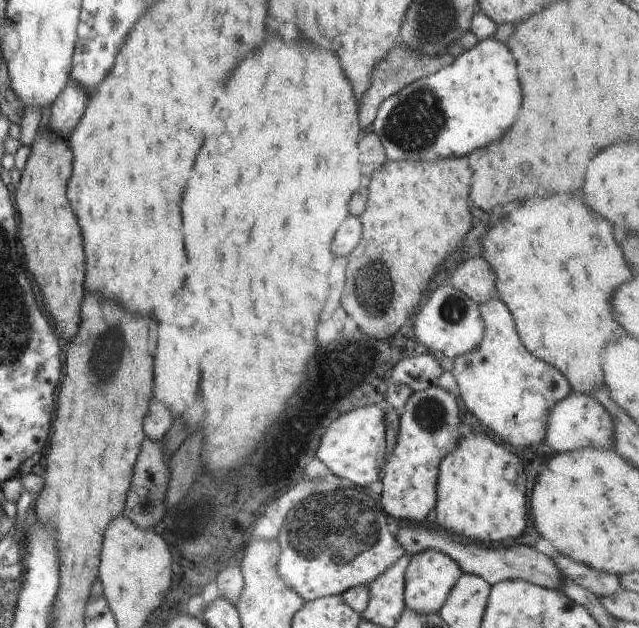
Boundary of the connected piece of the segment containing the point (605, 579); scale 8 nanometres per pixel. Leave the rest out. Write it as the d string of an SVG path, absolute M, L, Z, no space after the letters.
M562 555L554 557L552 561L562 572L562 577L573 580L596 597L612 597L614 593L620 593L623 590L619 577L615 574L597 570Z

